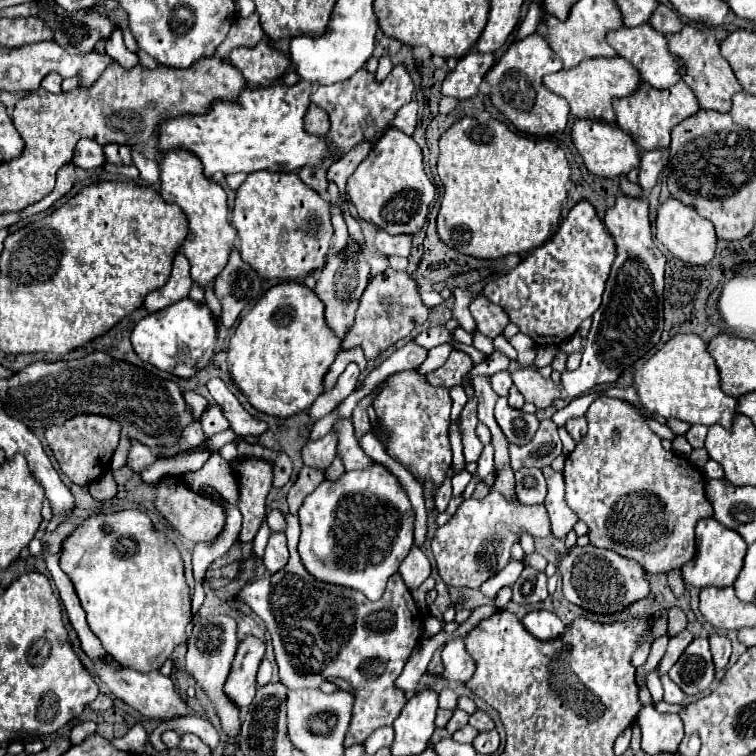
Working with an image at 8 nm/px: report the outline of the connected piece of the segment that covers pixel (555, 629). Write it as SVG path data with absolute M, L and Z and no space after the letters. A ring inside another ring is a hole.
M547 610L527 612L523 618L523 624L539 640L553 640L565 630L565 624L553 612L547 612Z

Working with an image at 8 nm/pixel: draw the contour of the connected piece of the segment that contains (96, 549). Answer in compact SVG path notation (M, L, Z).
M121 510L89 516L63 540L61 568L75 586L89 628L101 640L105 652L119 664L139 672L159 670L161 664L171 658L173 650L187 640L187 626L191 622L191 590L185 582L183 560L175 544L163 532L153 528L147 514L139 510Z

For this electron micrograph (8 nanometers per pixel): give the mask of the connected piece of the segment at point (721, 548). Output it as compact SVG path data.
M705 518L697 524L695 538L697 538L697 554L695 554L693 562L689 562L681 568L683 582L687 586L693 586L693 588L733 586L733 582L737 580L737 576L741 572L745 554L747 554L745 540L741 540L741 536L737 536L737 532L721 528L721 524L717 524L717 520L713 520L713 518Z

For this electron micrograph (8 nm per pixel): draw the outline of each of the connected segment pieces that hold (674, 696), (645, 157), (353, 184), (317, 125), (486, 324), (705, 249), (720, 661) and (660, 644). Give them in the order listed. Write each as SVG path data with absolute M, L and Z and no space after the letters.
M665 674L665 676L661 676L661 682L663 682L663 690L665 690L665 696L663 696L663 700L665 702L671 702L671 704L681 704L683 700L685 700L685 694L681 692L681 688Z
M657 148L657 150L647 150L641 154L641 172L639 172L639 186L643 190L649 190L657 184L659 172L663 170L663 158L669 152L669 148Z
M389 128L347 180L347 196L357 208L359 218L377 228L389 234L417 234L423 228L429 204L435 198L435 186L423 170L419 144L401 130Z
M309 108L307 124L309 124L311 132L327 132L329 130L329 118L325 116L325 112L321 112L321 108Z
M477 294L471 304L469 304L469 310L477 322L477 330L481 334L485 334L487 338L495 338L499 334L503 334L505 326L509 324L509 318L507 314L497 308L495 304L487 304L489 300L485 300L483 294Z
M669 198L657 210L657 240L673 254L679 256L683 262L689 264L707 264L715 256L715 228L709 220L701 218L693 208L685 206L677 198Z
M713 634L713 636L709 636L709 644L711 644L715 670L723 670L729 662L729 656L731 656L731 640L727 636Z
M665 634L665 636L661 636L661 638L657 638L657 640L653 642L647 662L645 662L643 666L639 666L639 668L637 668L637 678L645 678L645 674L649 674L649 672L659 664L659 660L661 660L661 658L663 658L663 654L665 654L667 642L669 642L669 636L667 636L667 634Z

